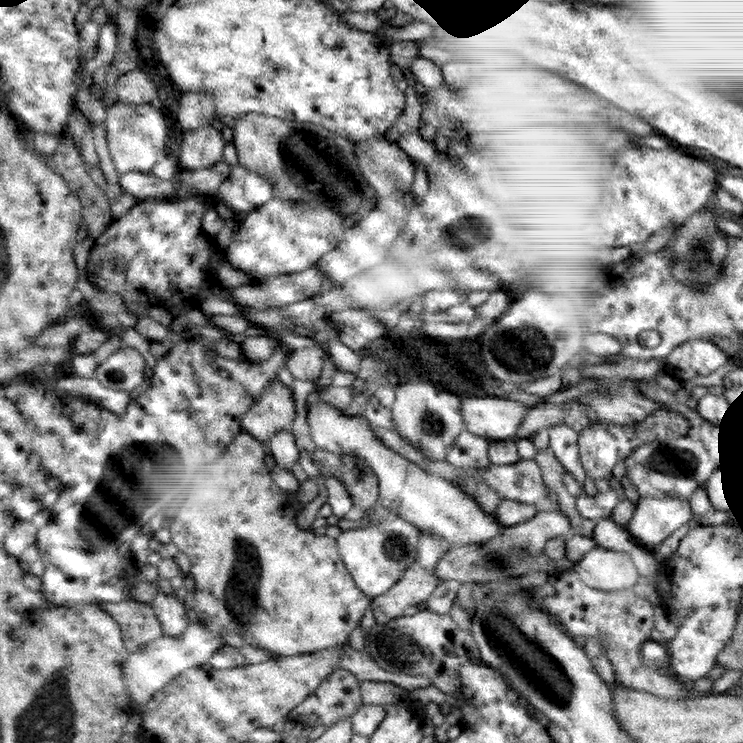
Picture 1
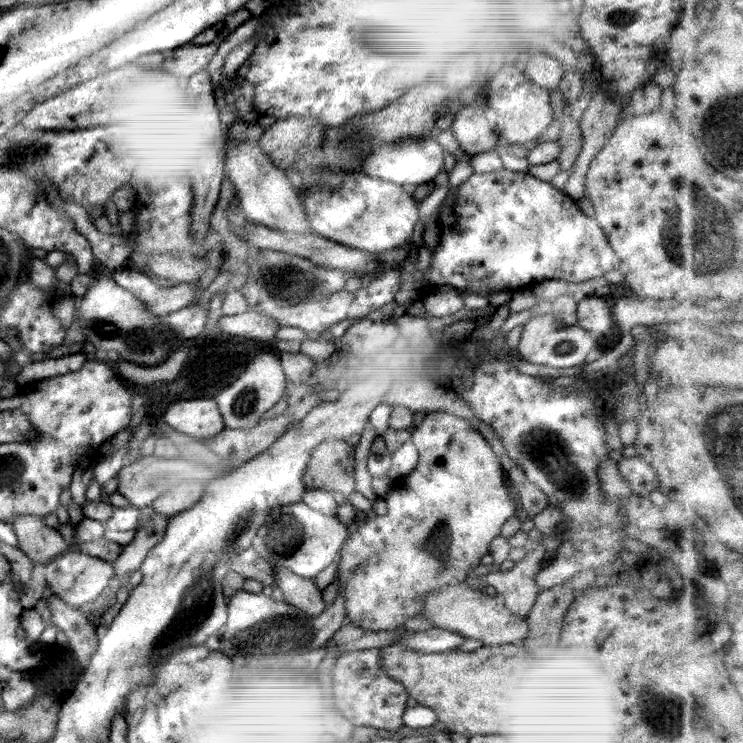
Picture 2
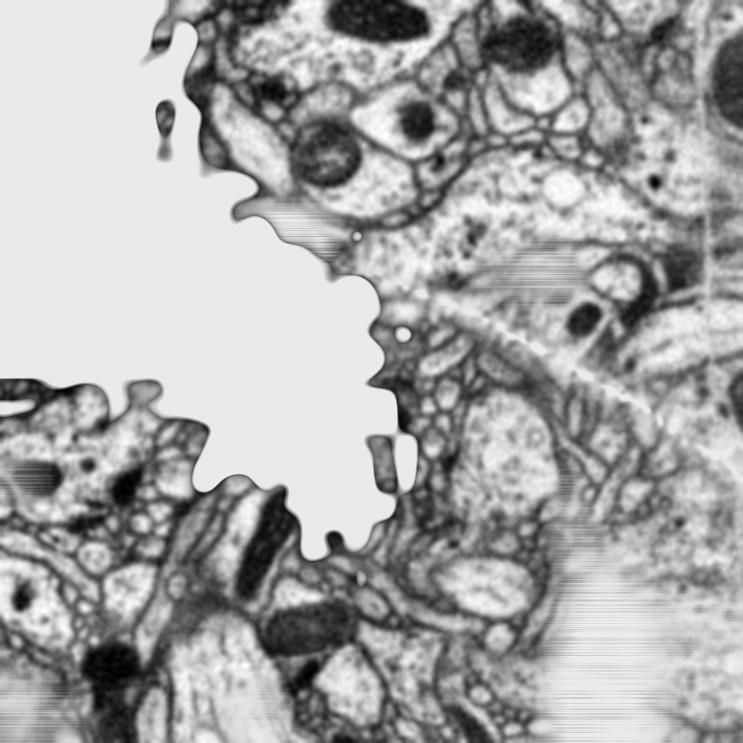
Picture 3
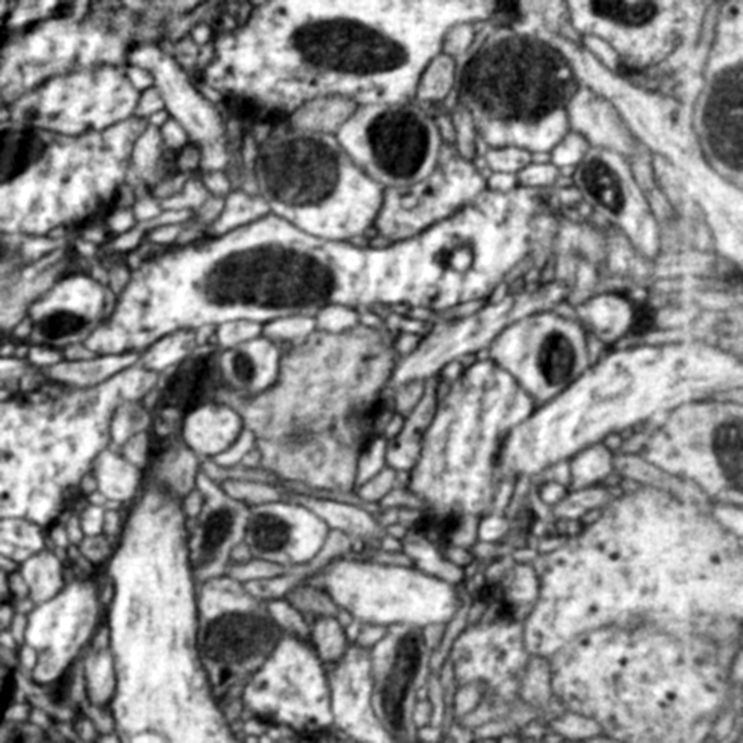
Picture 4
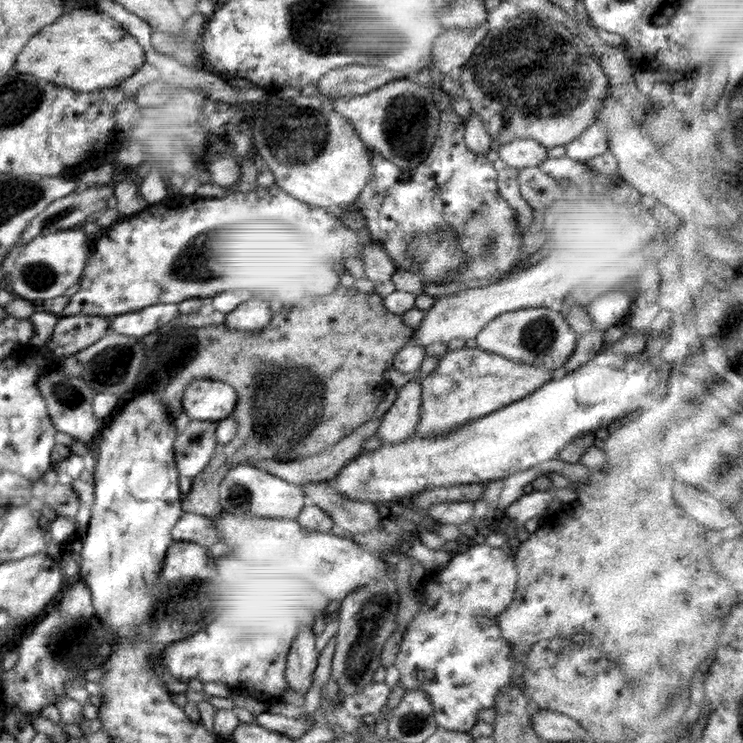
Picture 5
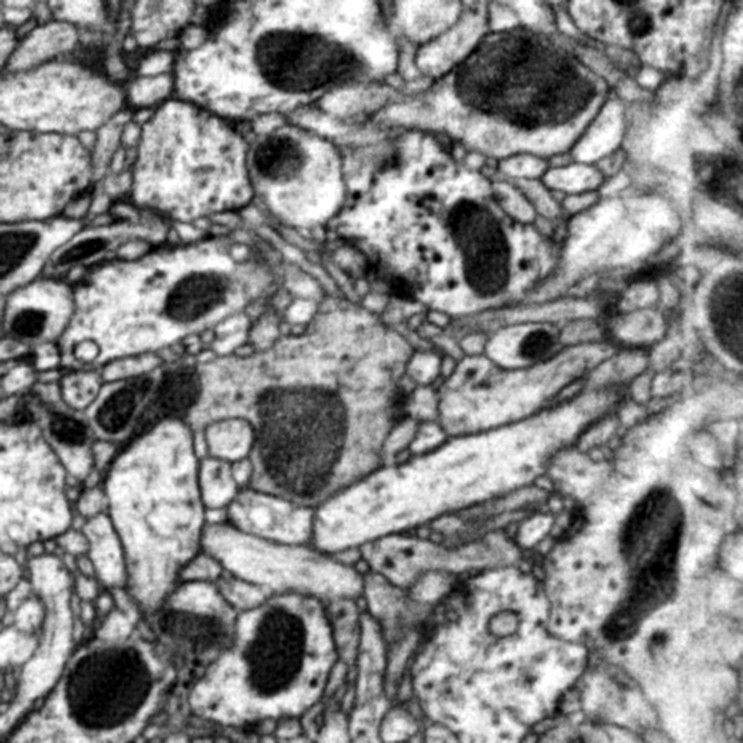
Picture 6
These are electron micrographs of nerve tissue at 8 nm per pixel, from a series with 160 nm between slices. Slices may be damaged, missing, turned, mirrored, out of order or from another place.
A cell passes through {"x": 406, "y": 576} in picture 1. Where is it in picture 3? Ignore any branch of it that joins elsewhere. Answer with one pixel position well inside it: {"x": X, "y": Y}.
{"x": 371, "y": 604}

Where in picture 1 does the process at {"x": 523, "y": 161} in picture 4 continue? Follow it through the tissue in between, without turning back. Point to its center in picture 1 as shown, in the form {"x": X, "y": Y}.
{"x": 202, "y": 147}

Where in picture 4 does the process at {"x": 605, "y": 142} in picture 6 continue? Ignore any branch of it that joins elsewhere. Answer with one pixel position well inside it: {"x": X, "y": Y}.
{"x": 567, "y": 154}

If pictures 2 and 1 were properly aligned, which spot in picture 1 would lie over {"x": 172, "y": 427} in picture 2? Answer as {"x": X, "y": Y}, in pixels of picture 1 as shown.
{"x": 507, "y": 434}

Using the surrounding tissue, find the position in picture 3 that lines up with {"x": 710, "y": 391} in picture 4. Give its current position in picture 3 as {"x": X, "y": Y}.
{"x": 734, "y": 350}

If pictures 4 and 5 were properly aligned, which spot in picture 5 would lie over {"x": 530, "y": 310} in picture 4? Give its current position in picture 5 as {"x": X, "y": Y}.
{"x": 525, "y": 300}

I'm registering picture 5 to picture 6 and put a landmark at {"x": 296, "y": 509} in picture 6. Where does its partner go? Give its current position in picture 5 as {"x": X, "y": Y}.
{"x": 276, "y": 480}

